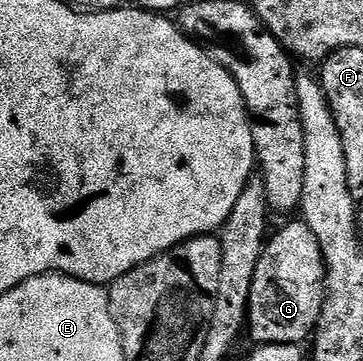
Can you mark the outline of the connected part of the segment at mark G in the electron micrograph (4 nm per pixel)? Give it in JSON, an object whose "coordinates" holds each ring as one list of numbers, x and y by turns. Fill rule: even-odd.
{"coordinates":[[295,219,286,225,278,234,271,236,260,255,260,263,256,263,256,275,252,279,250,306,246,312,248,337,260,345,302,345,313,338,318,320,322,314,322,304,326,298,326,264,320,251,320,243,316,235,306,226,305,221]]}

